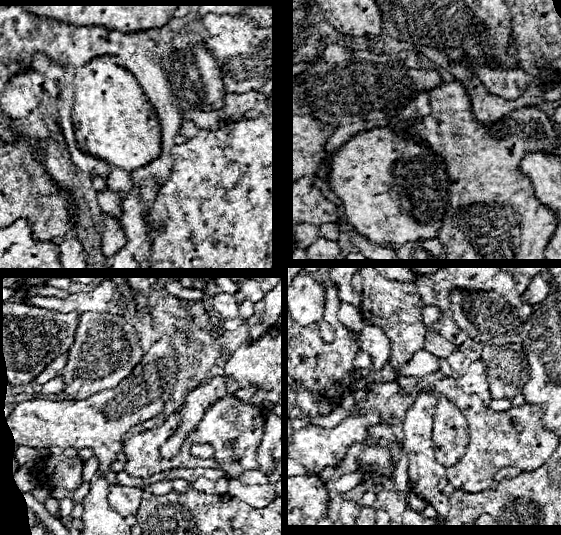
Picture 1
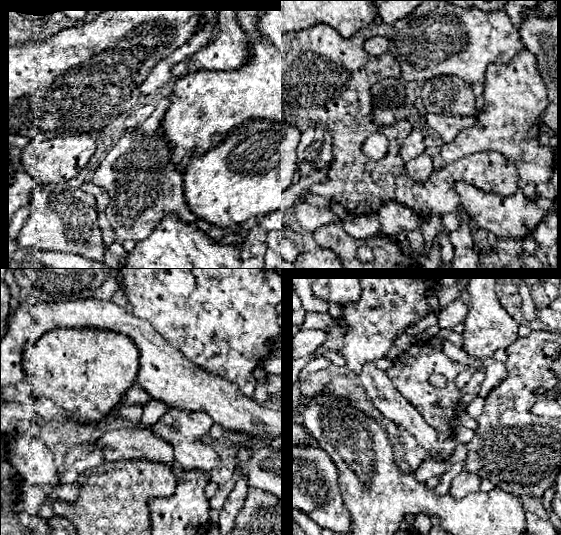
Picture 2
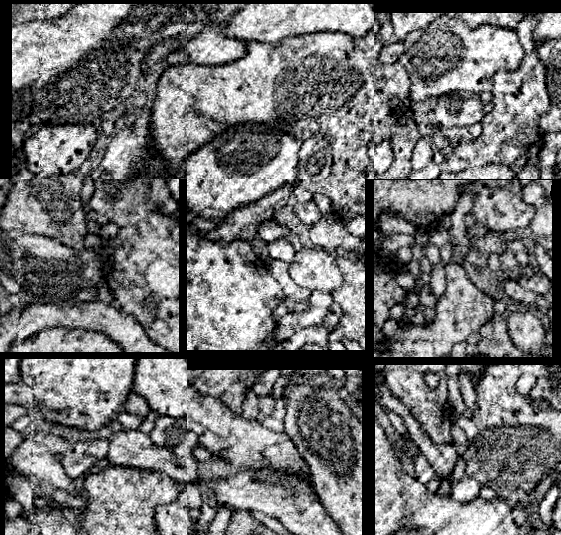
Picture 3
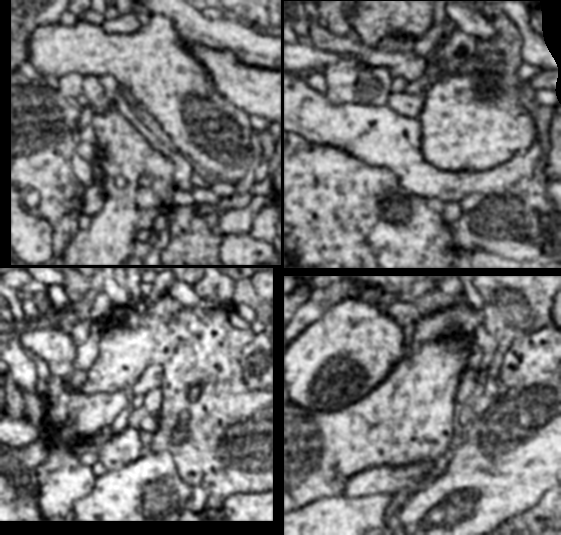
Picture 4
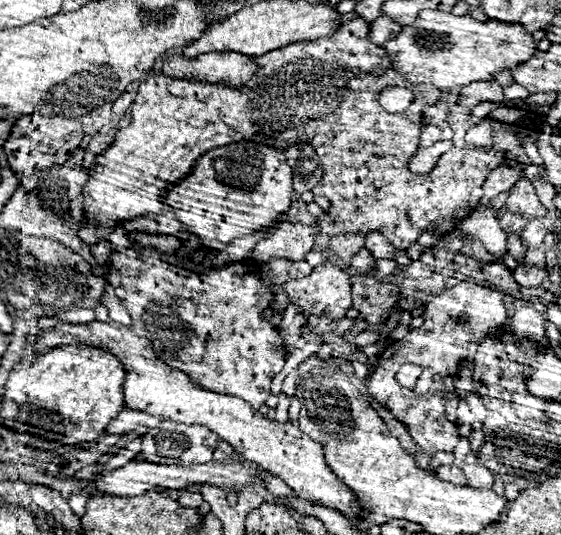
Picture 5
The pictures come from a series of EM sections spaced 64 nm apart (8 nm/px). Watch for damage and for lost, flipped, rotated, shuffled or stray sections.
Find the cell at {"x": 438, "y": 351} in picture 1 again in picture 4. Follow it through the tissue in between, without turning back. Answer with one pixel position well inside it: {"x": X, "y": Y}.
{"x": 152, "y": 402}

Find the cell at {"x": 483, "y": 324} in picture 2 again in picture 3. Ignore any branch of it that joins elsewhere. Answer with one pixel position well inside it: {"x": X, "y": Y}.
{"x": 463, "y": 309}

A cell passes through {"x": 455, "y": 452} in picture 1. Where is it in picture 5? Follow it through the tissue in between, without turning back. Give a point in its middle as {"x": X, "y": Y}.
{"x": 317, "y": 92}

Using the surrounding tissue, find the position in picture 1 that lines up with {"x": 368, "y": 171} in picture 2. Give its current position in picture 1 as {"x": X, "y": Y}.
{"x": 404, "y": 311}

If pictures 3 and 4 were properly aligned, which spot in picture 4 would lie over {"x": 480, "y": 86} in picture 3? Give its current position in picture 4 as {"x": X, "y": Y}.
{"x": 105, "y": 477}

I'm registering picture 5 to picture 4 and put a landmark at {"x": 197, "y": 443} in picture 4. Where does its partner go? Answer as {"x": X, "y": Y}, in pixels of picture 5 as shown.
{"x": 374, "y": 88}

